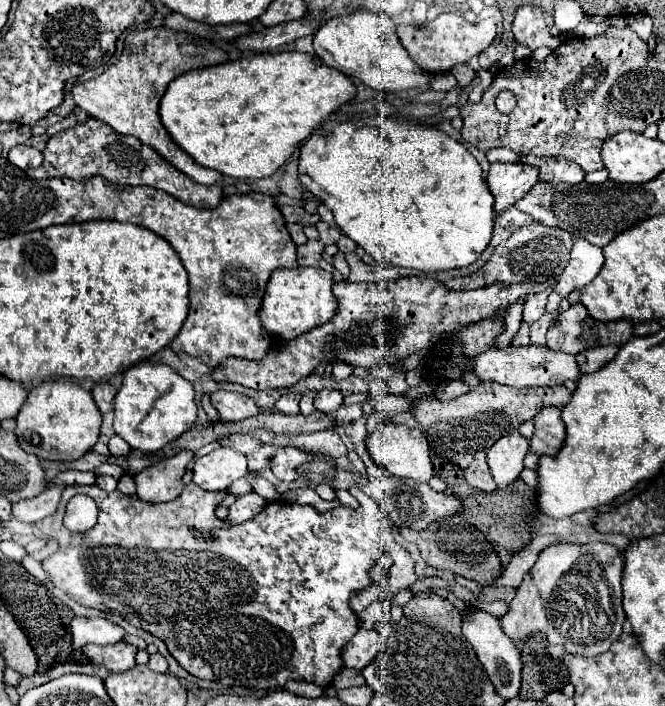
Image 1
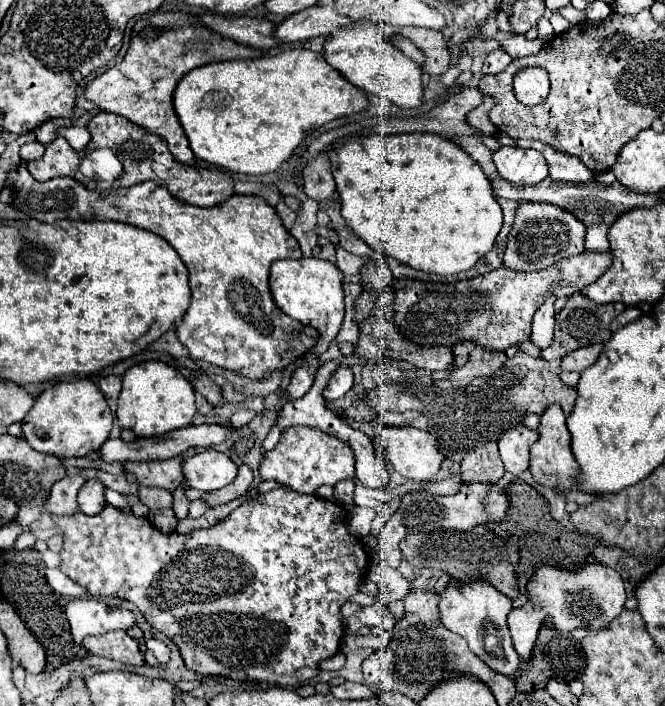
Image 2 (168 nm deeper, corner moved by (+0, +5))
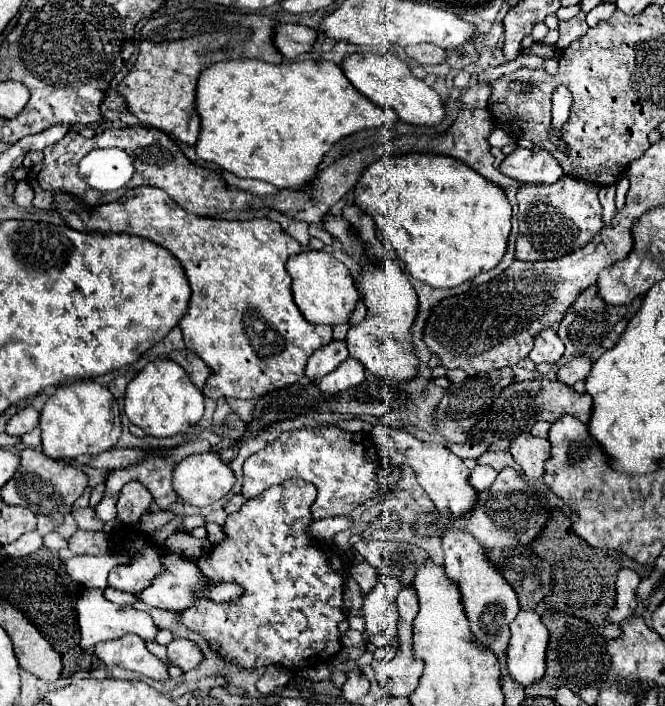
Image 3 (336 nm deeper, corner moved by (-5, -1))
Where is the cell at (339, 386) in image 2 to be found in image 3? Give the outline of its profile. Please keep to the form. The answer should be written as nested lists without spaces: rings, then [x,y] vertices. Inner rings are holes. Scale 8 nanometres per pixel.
[[[348,357],[332,373],[318,379],[318,385],[326,395],[334,395],[342,389],[348,389],[348,387],[364,381],[364,371],[366,371],[366,367],[358,359]]]

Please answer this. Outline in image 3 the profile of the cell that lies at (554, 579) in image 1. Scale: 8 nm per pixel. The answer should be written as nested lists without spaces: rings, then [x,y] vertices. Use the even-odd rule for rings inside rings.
[[[520,610],[510,623],[508,675],[520,685],[536,683],[546,671],[547,627],[535,610]]]

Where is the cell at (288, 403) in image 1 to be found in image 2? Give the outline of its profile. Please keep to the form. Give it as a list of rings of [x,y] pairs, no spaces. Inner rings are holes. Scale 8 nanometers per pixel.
[[[305,365],[305,367],[297,369],[297,371],[293,371],[291,383],[287,385],[285,395],[287,395],[291,401],[293,401],[293,399],[301,399],[301,397],[309,391],[309,387],[313,385],[313,381],[315,381],[315,371],[317,371],[315,365]]]

